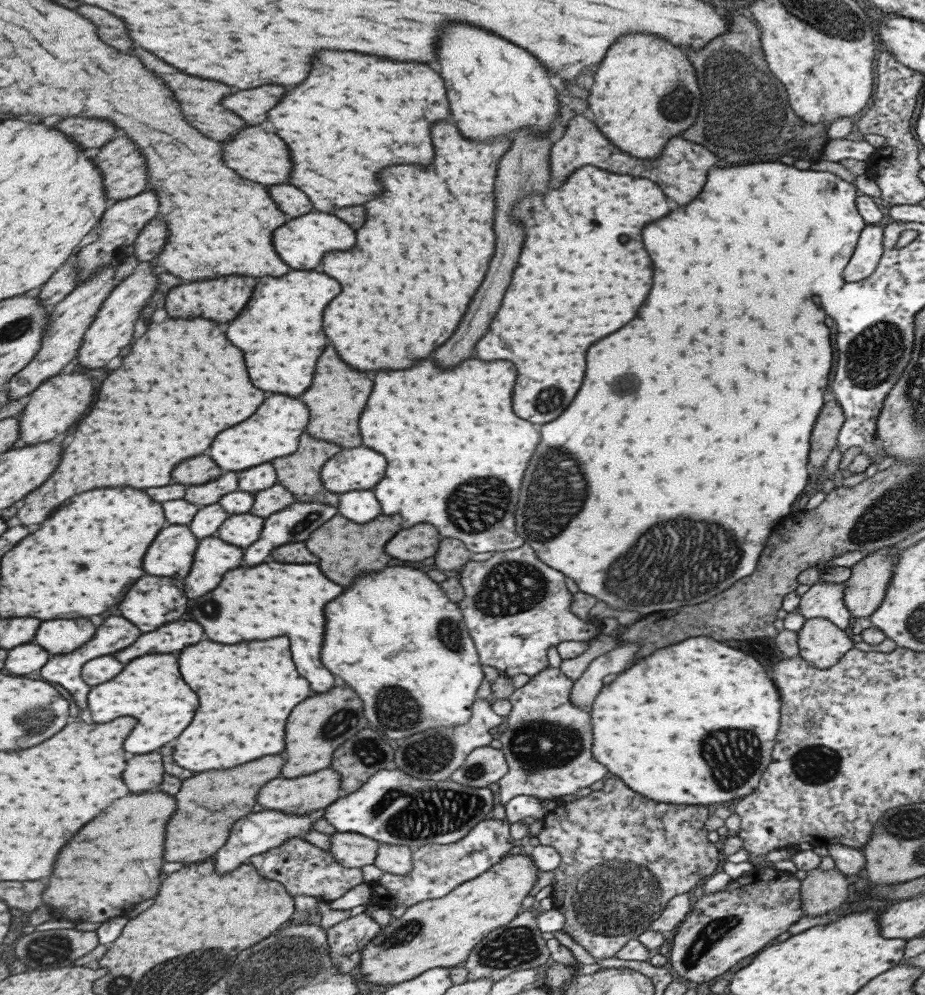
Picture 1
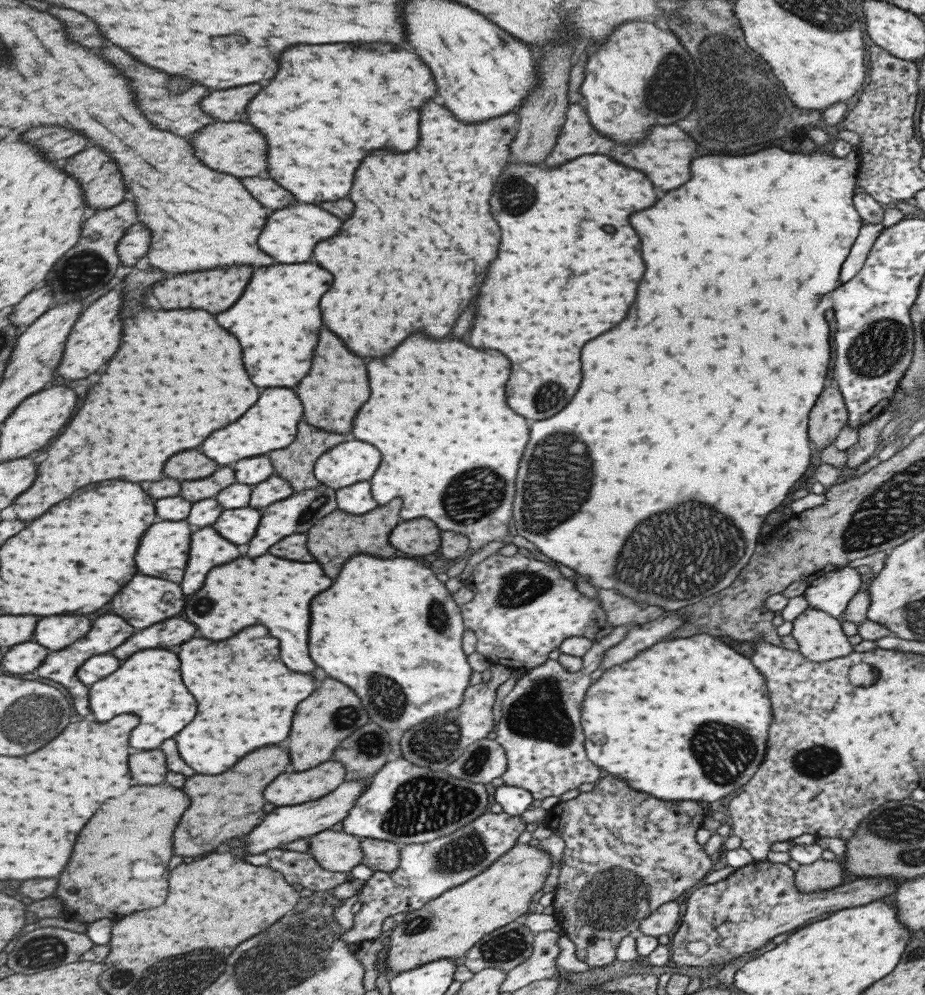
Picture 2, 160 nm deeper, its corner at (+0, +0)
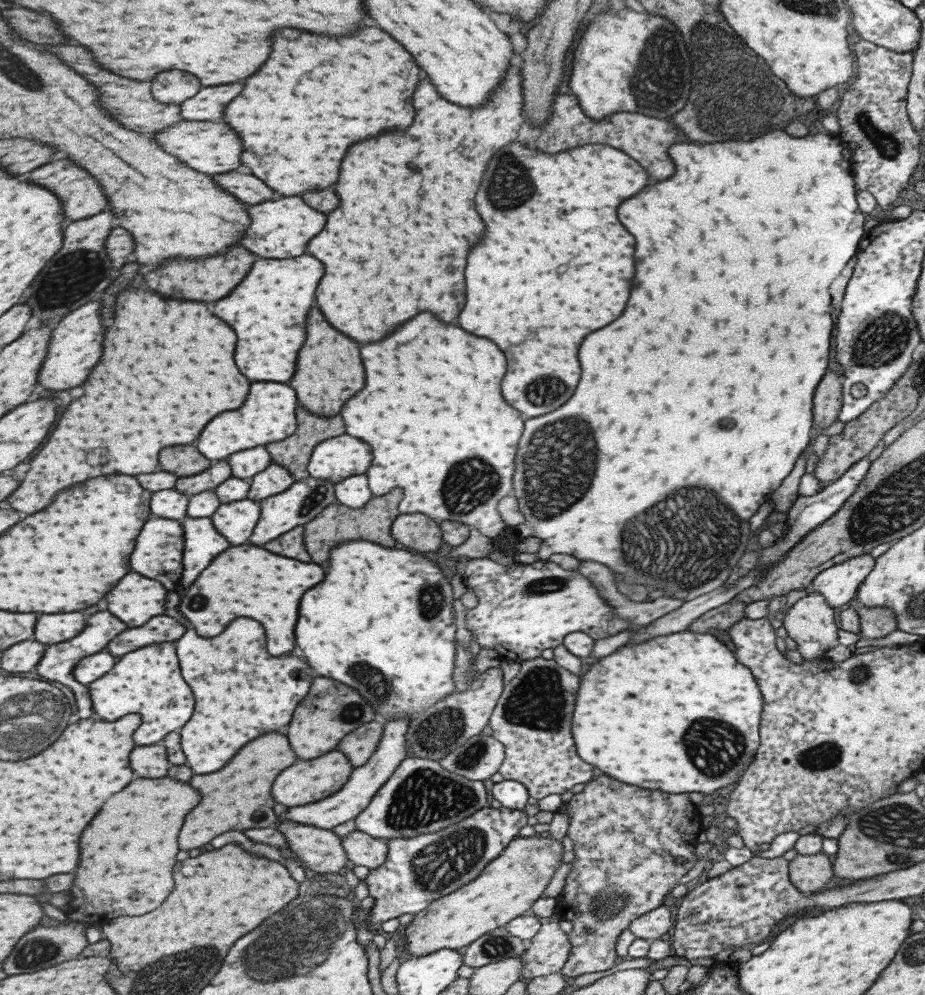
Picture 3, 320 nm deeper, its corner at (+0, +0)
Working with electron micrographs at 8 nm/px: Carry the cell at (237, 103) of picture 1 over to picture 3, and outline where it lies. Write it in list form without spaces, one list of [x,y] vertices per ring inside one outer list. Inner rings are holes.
[[[243,82],[201,88],[195,96],[179,103],[180,117],[186,121],[217,120],[221,116],[221,110],[231,102],[231,98],[239,94],[241,86]]]

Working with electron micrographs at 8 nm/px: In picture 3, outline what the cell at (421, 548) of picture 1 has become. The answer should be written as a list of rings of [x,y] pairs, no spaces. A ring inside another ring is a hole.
[[[398,514],[391,523],[391,536],[417,552],[437,552],[443,543],[439,523],[421,514]]]

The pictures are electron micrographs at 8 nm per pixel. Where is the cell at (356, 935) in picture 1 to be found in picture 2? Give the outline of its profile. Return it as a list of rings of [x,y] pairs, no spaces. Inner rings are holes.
[[[501,811],[499,813],[485,812],[465,824],[461,828],[440,836],[435,840],[419,844],[404,844],[398,847],[398,865],[391,872],[373,871],[370,878],[365,881],[360,890],[356,893],[358,901],[362,904],[357,913],[354,914],[351,928],[342,930],[340,939],[347,944],[357,944],[364,940],[377,939],[380,936],[380,927],[385,918],[399,914],[408,913],[421,908],[421,905],[433,900],[442,892],[463,884],[466,880],[473,878],[476,874],[482,873],[498,856],[507,852],[516,844],[517,836],[523,832],[525,821],[519,816],[511,816]]]

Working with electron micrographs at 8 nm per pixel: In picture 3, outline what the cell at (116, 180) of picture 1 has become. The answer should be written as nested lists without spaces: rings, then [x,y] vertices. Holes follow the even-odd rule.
[[[56,160],[42,164],[39,168],[31,170],[27,174],[26,180],[27,183],[39,185],[39,187],[43,187],[43,189],[57,196],[64,219],[76,221],[100,213],[109,202],[105,199],[105,195],[103,195],[103,191],[97,181],[93,180],[87,172],[83,172],[81,168],[73,166],[73,164],[70,160]]]

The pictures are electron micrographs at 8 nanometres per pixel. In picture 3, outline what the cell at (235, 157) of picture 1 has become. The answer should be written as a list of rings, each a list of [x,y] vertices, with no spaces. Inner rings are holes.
[[[182,120],[179,124],[171,124],[160,131],[151,133],[152,138],[160,146],[160,149],[177,160],[180,160],[185,167],[193,171],[211,174],[223,174],[239,166],[239,152],[241,144],[235,132],[231,132],[225,124],[213,124],[207,121]]]

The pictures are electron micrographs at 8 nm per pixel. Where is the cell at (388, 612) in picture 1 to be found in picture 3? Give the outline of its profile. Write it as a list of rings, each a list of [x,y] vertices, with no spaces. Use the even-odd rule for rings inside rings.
[[[365,540],[343,542],[331,548],[325,578],[301,596],[295,644],[319,676],[355,688],[371,704],[380,721],[412,719],[455,690],[453,600],[449,578],[424,556],[383,548]]]

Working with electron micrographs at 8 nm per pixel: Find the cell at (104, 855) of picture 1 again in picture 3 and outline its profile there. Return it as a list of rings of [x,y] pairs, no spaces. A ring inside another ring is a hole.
[[[137,778],[113,794],[79,838],[81,856],[75,868],[75,880],[71,884],[73,900],[69,902],[68,920],[100,926],[116,916],[141,916],[157,908],[173,888],[171,868],[175,864],[175,854],[179,852],[177,832],[185,814],[195,808],[197,802],[199,794],[189,784],[171,778]]]

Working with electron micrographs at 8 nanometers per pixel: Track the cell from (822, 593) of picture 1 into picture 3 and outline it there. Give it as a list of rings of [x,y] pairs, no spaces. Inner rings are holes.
[[[865,553],[849,558],[845,562],[834,564],[815,575],[808,590],[818,592],[832,609],[843,606],[843,604],[849,602],[855,596],[855,593],[858,591],[857,587],[862,580],[865,580],[865,577],[873,568],[874,562],[875,559],[869,553]]]

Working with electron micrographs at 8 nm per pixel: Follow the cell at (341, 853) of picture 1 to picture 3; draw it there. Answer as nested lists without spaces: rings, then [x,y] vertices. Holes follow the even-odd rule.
[[[277,822],[275,828],[283,834],[288,849],[305,865],[318,874],[337,873],[347,862],[340,838],[330,830],[296,822]]]

